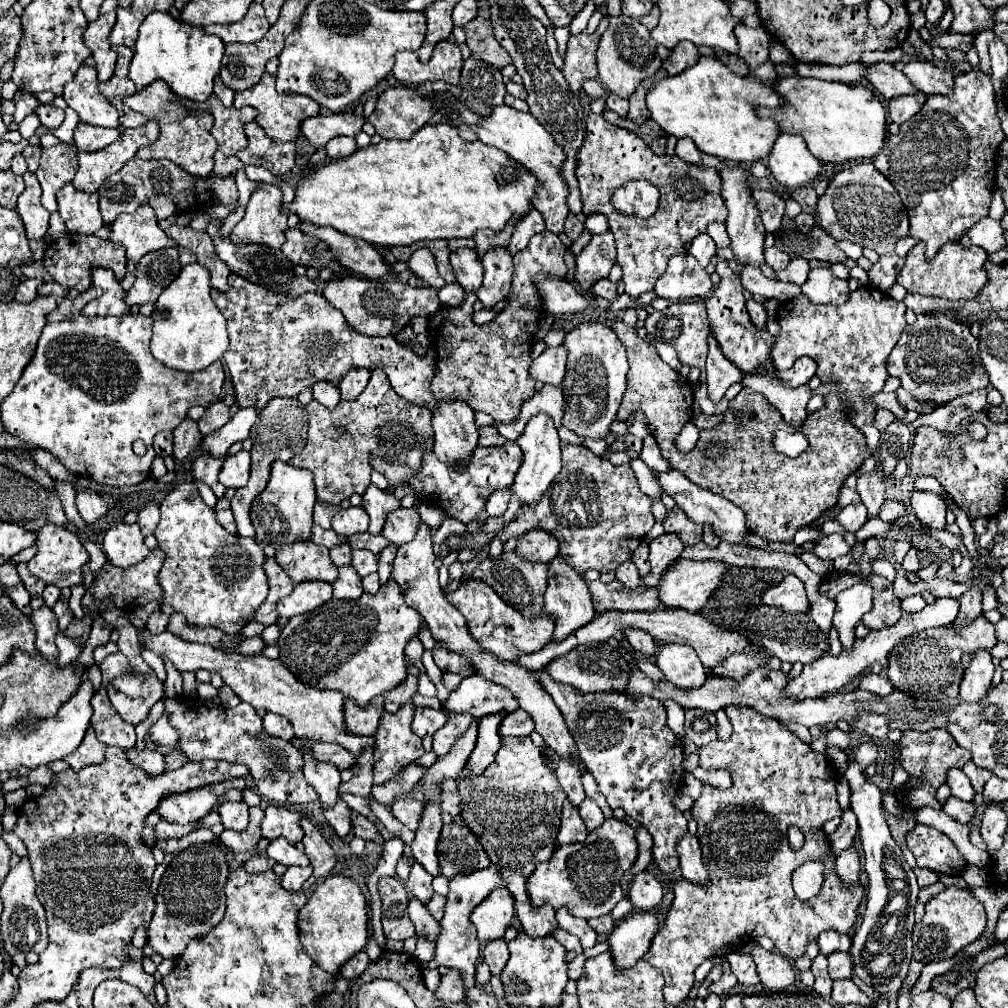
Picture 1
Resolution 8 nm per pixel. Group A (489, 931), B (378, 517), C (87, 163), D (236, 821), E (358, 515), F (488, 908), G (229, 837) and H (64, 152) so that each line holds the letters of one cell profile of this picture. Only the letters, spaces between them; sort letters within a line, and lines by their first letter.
A F
B
C
D
E
G
H

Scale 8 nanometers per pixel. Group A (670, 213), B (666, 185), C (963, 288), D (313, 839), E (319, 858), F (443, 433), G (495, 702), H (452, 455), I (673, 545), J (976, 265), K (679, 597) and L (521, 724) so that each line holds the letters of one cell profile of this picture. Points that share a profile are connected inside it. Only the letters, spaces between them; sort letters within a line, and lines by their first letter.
A B
C J
D E
F H
G
I
K
L

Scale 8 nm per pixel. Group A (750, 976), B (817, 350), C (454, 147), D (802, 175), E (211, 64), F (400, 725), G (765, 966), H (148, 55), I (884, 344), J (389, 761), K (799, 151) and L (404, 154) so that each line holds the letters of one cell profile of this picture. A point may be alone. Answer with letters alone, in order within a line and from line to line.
A
B I
C L
D K
E H
F J
G

